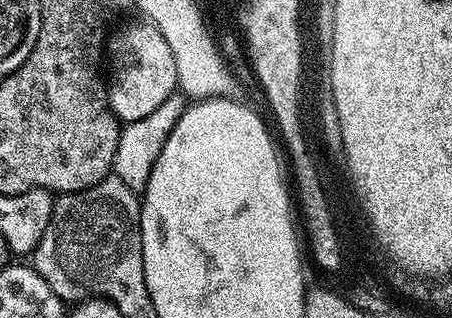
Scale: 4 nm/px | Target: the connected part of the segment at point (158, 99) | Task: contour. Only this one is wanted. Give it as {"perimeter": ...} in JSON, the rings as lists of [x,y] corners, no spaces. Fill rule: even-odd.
{"perimeter":[[[140,22],[129,23],[122,31],[114,30],[107,39],[107,59],[113,62],[113,76],[107,79],[109,108],[122,124],[147,117],[147,113],[163,105],[179,87],[175,57],[171,45],[167,45],[167,37],[159,33],[155,24]]]}

